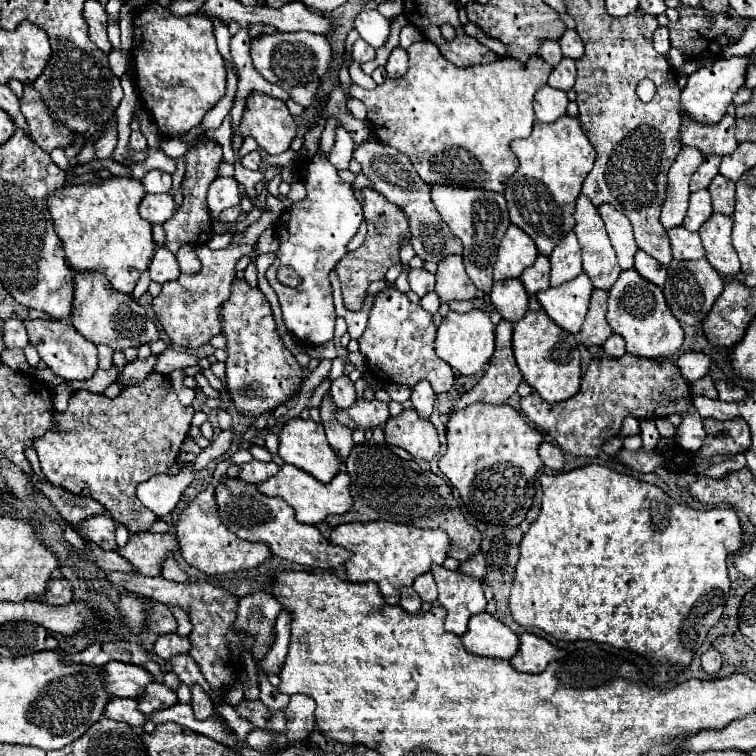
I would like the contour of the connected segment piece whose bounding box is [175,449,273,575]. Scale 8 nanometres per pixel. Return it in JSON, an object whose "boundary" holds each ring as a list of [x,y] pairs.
{"boundary":[[[239,449],[229,459],[217,463],[217,469],[213,473],[211,483],[207,485],[205,491],[201,491],[179,515],[179,521],[175,525],[177,531],[177,539],[181,545],[181,555],[183,559],[191,565],[197,567],[199,571],[207,573],[207,575],[223,575],[223,573],[231,573],[231,571],[245,571],[245,569],[255,569],[261,563],[265,563],[273,553],[269,553],[267,545],[261,543],[247,543],[241,541],[233,531],[229,531],[217,511],[217,503],[215,503],[215,489],[221,481],[221,477],[225,477],[227,469],[231,465],[241,465],[252,461],[253,457],[248,450]]]}

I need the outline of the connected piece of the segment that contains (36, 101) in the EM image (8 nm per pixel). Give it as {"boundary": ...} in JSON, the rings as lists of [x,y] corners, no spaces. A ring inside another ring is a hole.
{"boundary":[[[23,83],[23,85],[25,85],[25,93],[21,97],[21,111],[27,119],[33,141],[47,153],[55,147],[71,145],[75,137],[65,127],[59,127],[55,123],[41,95],[31,87],[31,83]]]}

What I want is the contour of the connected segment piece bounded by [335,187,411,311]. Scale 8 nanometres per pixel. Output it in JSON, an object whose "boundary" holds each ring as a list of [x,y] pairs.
{"boundary":[[[363,187],[361,195],[363,195],[363,203],[361,203],[363,215],[367,221],[367,239],[359,249],[347,253],[335,267],[341,279],[343,301],[349,311],[359,311],[363,307],[369,283],[377,279],[385,279],[387,269],[391,265],[399,265],[401,243],[411,243],[409,219],[405,217],[405,213],[401,213],[401,209],[397,209],[397,205],[393,205],[391,201],[385,201],[385,197],[381,197],[381,193],[371,187]]]}

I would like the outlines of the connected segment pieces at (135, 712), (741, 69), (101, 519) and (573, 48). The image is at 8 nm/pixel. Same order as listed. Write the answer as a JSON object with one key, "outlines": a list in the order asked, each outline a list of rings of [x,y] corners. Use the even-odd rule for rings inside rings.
{"outlines":[[[[113,697],[105,709],[105,717],[115,721],[125,721],[131,727],[143,727],[147,723],[147,717],[139,711],[137,699],[119,699]]],[[[731,57],[731,59],[717,59],[709,67],[701,67],[693,75],[689,75],[685,89],[681,91],[681,113],[683,117],[689,117],[691,121],[697,121],[701,125],[715,125],[725,115],[727,107],[733,101],[735,91],[745,81],[745,69],[749,65],[747,57]]],[[[95,515],[87,521],[81,523],[81,533],[85,539],[93,541],[95,545],[99,545],[105,551],[113,551],[117,549],[115,543],[115,523],[111,517],[107,515]]],[[[567,29],[563,33],[563,37],[559,39],[559,45],[561,45],[561,51],[565,57],[571,57],[571,59],[577,59],[583,55],[583,41],[581,37],[577,35],[575,29]]]]}

